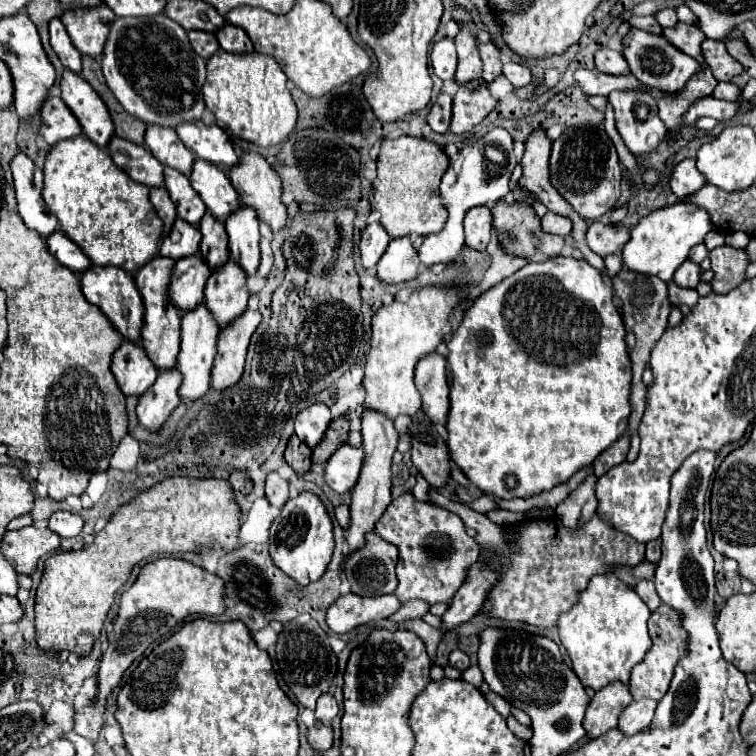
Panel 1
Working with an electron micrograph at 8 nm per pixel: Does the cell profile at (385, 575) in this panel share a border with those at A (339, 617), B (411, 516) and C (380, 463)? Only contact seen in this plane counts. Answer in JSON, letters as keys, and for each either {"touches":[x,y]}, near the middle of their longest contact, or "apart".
{"A":{"touches":[371,596]},"B":{"touches":[397,557]},"C":{"touches":[364,543]}}

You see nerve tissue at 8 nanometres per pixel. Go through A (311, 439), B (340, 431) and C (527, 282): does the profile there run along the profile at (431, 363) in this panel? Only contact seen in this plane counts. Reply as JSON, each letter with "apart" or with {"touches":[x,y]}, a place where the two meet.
{"A":"apart","B":"apart","C":{"touches":[448,391]}}

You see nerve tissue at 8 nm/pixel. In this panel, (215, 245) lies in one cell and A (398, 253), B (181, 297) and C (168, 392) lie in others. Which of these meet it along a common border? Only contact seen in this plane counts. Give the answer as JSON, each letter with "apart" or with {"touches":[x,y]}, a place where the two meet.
{"A":"apart","B":{"touches":[205,260]},"C":"apart"}

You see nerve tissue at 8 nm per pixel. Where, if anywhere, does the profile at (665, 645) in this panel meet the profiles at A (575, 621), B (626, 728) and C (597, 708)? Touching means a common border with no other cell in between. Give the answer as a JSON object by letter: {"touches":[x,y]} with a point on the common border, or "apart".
{"A":{"touches":[646,651]},"B":{"touches":[646,697]},"C":{"touches":[630,692]}}

